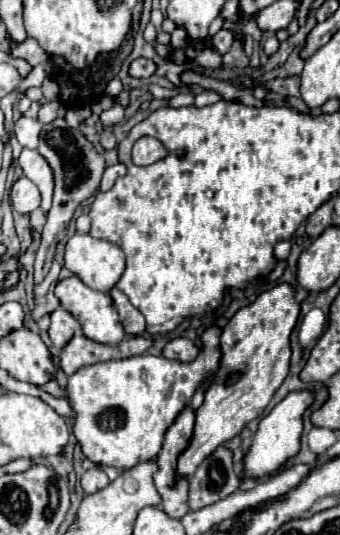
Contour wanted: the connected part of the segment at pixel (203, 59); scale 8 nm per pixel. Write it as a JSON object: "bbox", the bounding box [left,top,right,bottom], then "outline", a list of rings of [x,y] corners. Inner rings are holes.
{"bbox":[195,48,222,68],"outline":[[[205,48],[196,57],[195,62],[204,67],[219,68],[222,65],[222,55],[213,48]]]}

